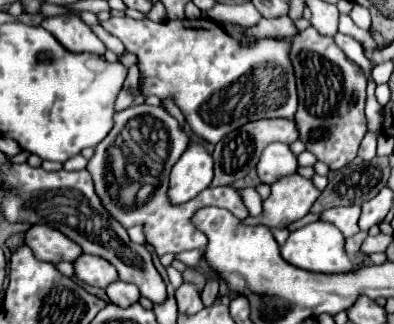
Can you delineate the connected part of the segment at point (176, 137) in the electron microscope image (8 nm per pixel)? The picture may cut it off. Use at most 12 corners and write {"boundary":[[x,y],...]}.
{"boundary":[[164,108],[116,112],[86,170],[122,226],[158,256],[206,248],[192,216],[248,216],[234,186],[170,202],[190,142]]}

